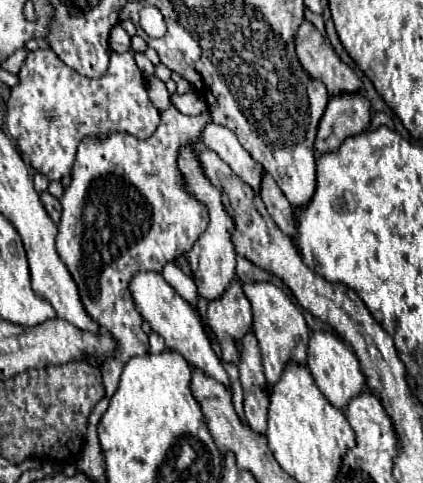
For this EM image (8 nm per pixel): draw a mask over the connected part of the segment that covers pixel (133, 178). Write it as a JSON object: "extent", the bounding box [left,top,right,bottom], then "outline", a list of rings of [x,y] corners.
{"extent":[56,107,208,397],"outline":[[[170,107],[168,111],[162,111],[158,129],[146,141],[138,141],[128,133],[112,133],[108,135],[108,139],[84,139],[78,145],[72,169],[72,185],[64,191],[64,197],[60,199],[62,219],[58,225],[56,249],[78,285],[86,313],[98,325],[108,327],[108,331],[112,331],[116,339],[120,339],[120,351],[116,351],[116,361],[108,361],[100,367],[108,397],[116,391],[122,367],[128,363],[128,359],[148,353],[148,335],[142,331],[142,317],[136,311],[136,305],[128,291],[130,279],[140,271],[160,273],[166,263],[174,261],[178,255],[188,253],[208,225],[208,211],[204,211],[204,205],[196,203],[196,199],[192,199],[180,187],[180,171],[176,167],[178,149],[188,141],[198,143],[200,131],[204,129],[204,123],[208,123],[208,119],[208,111],[202,111],[198,117],[188,117]]]}

